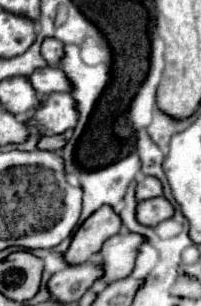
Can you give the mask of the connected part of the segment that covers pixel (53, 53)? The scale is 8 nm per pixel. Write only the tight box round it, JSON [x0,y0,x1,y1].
[41,39,65,67]

